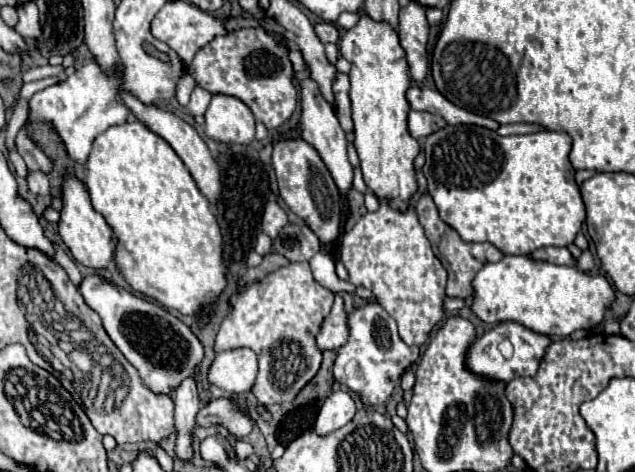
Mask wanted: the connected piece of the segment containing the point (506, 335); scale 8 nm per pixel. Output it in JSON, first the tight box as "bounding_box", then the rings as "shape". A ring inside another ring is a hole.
{"bounding_box":[467,322,551,382],"shape":[[[501,322],[489,332],[481,334],[481,338],[475,338],[475,342],[467,350],[467,370],[473,374],[495,380],[495,382],[509,382],[519,376],[531,376],[537,372],[539,362],[543,358],[543,350],[547,348],[547,342],[551,342],[547,336],[537,334],[517,322]]]}

